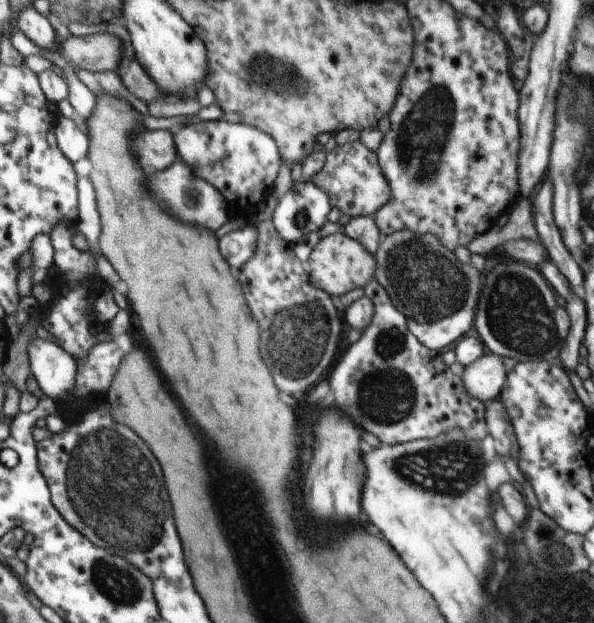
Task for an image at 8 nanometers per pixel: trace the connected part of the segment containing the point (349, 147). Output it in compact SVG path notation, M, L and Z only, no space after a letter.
M360 139L337 145L326 154L326 161L312 178L312 182L328 193L332 207L351 217L377 213L391 197L391 188L379 165L378 155L369 151Z

